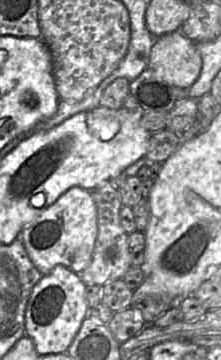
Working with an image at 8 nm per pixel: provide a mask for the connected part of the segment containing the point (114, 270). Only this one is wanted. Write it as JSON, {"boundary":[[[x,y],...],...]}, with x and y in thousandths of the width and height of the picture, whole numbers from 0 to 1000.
{"boundary":[[[493,506],[452,511],[412,531],[439,572],[443,653],[430,672],[421,714],[407,736],[357,761],[389,792],[448,792],[552,775],[575,750],[597,739],[579,650],[543,619],[538,592],[557,572],[538,528]]]}

